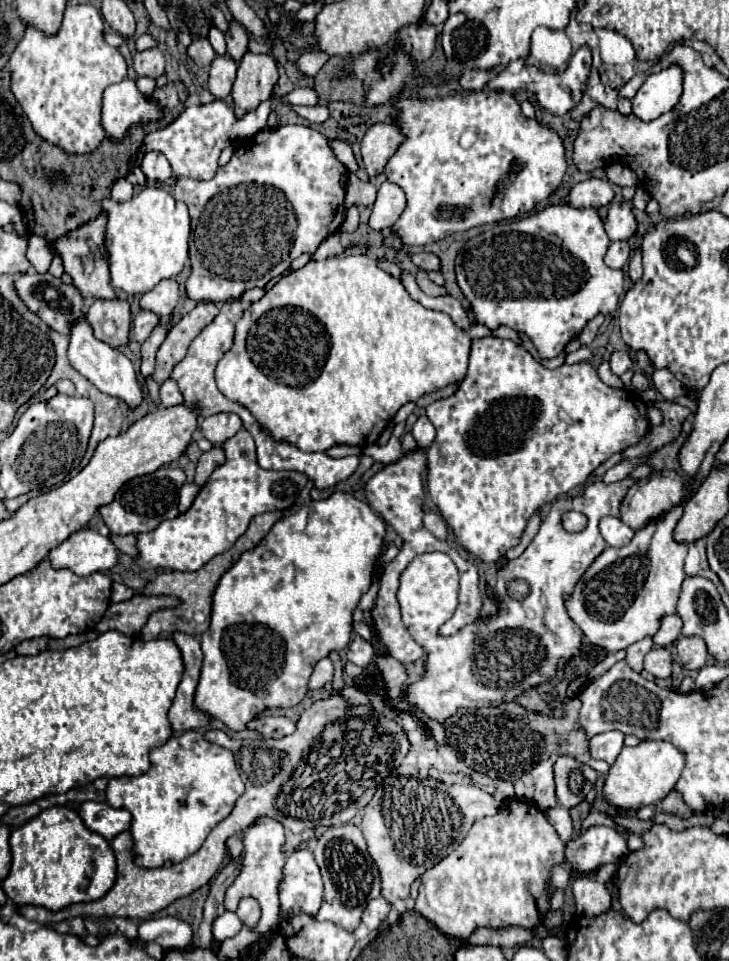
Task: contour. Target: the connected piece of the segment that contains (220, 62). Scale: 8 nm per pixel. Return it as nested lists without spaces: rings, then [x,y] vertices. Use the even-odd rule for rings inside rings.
[[[224,55],[224,57],[216,57],[212,61],[210,67],[210,79],[208,79],[208,91],[216,97],[216,99],[226,99],[232,91],[236,79],[236,63]]]

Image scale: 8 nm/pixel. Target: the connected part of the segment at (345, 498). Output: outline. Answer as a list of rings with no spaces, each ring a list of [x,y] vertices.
[[[332,493],[328,499],[324,501],[310,501],[302,511],[298,513],[290,513],[286,517],[282,517],[280,521],[276,521],[276,525],[270,529],[270,533],[266,535],[266,539],[256,547],[246,551],[232,569],[228,569],[214,593],[214,603],[212,603],[212,621],[210,627],[202,633],[202,651],[204,651],[204,665],[202,665],[202,675],[200,675],[200,683],[196,687],[196,697],[194,697],[194,707],[206,715],[210,715],[212,719],[222,721],[230,731],[242,731],[246,729],[246,725],[262,715],[266,709],[288,709],[298,705],[306,693],[308,693],[308,679],[312,675],[314,665],[328,657],[330,651],[340,651],[344,647],[348,647],[350,643],[350,635],[352,635],[352,613],[360,601],[360,597],[370,589],[372,583],[372,571],[374,565],[378,561],[380,549],[382,549],[382,539],[386,535],[386,525],[384,521],[370,511],[370,507],[346,493]]]

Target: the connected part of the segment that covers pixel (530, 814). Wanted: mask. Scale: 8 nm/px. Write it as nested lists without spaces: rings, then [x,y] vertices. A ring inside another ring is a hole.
[[[512,799],[502,805],[496,817],[484,817],[472,825],[466,839],[444,857],[438,865],[428,869],[422,875],[420,893],[416,897],[414,909],[426,917],[430,923],[438,927],[440,933],[452,939],[466,939],[472,935],[476,927],[508,927],[518,925],[524,929],[532,929],[542,923],[544,913],[548,911],[548,871],[552,863],[560,863],[564,859],[564,843],[558,837],[556,829],[548,823],[542,809],[534,803]]]

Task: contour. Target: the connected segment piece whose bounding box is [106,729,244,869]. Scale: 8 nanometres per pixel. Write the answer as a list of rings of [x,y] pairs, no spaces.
[[[196,729],[184,731],[178,737],[170,737],[162,747],[152,749],[152,765],[146,773],[138,777],[130,775],[112,777],[106,789],[108,805],[116,809],[128,809],[132,813],[130,833],[134,841],[132,845],[134,863],[144,869],[164,867],[168,863],[180,863],[188,859],[192,853],[196,853],[206,841],[212,827],[218,825],[224,817],[228,817],[228,813],[234,809],[236,799],[242,793],[244,793],[244,783],[240,779],[232,751],[204,741],[202,733]]]

